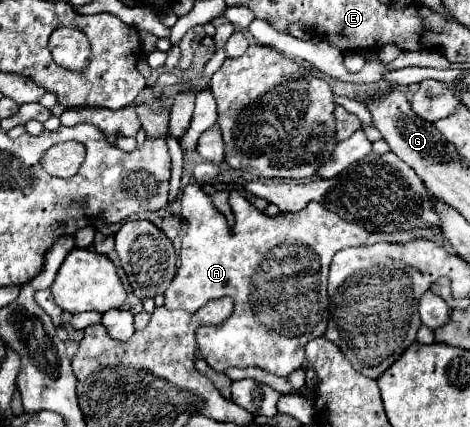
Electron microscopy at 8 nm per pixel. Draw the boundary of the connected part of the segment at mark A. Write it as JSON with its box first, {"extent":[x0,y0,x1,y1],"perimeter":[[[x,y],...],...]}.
{"extent":[163,189,367,377],"perimeter":[[[195,189],[185,195],[181,193],[181,215],[189,223],[189,229],[181,241],[181,265],[163,295],[165,307],[195,313],[205,303],[229,295],[235,303],[231,317],[221,325],[201,325],[195,331],[197,347],[203,359],[215,371],[225,371],[229,367],[259,367],[277,377],[287,377],[289,373],[301,369],[301,365],[305,363],[305,345],[311,339],[321,337],[327,329],[327,273],[333,255],[345,247],[365,245],[367,231],[357,223],[343,221],[317,201],[311,201],[297,213],[279,213],[275,217],[267,217],[257,211],[239,191],[231,191],[229,201],[235,215],[233,227],[229,227],[225,215],[213,207],[211,199],[203,191]]]}

